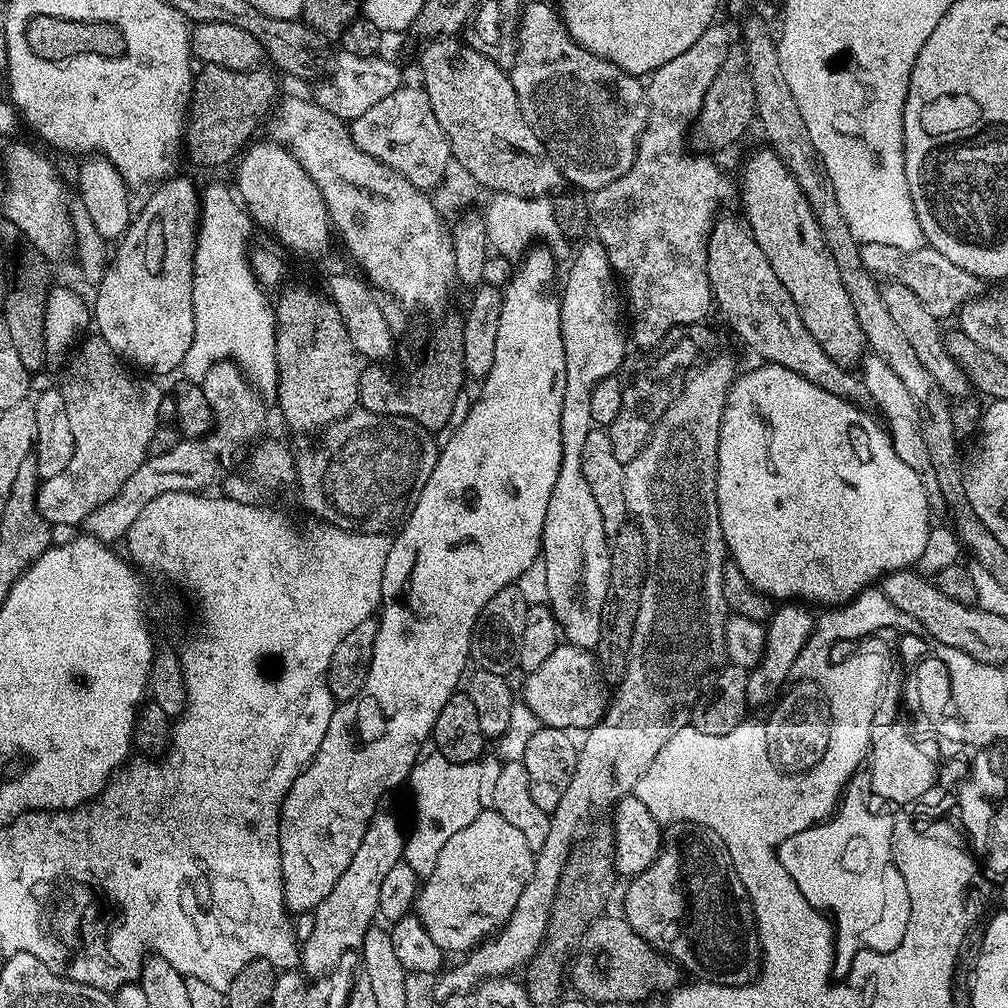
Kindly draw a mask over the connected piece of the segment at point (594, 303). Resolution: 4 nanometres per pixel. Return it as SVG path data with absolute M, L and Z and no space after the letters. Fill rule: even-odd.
M595 238L583 241L579 247L560 294L560 325L562 326L563 348L566 350L566 393L562 398L562 415L559 426L562 437L562 464L559 466L558 482L550 494L546 510L546 522L542 530L542 564L544 560L544 588L548 591L547 607L556 615L563 639L575 648L595 649L602 622L602 602L606 602L606 586L610 582L610 538L602 526L602 514L594 503L594 493L586 478L582 478L582 451L587 435L593 431L590 418L590 395L602 378L615 375L626 354L628 338L622 328L624 308L615 272L609 264L605 248Z

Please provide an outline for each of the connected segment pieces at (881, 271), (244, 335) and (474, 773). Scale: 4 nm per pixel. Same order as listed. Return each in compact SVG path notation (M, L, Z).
M870 242L860 244L860 258L865 271L873 278L881 276L881 281L895 282L914 290L914 294L918 294L918 302L922 302L922 306L926 306L926 310L930 310L930 314L937 318L955 317L960 307L982 288L980 277L962 270L962 266L954 266L946 254L930 246L907 252L898 250L898 246L882 246L882 242Z
M230 212L230 224L222 224L216 236L216 244L206 244L206 272L200 278L200 284L192 284L192 292L198 292L192 294L194 342L190 342L190 350L186 350L182 368L183 371L203 374L220 360L228 360L235 363L241 372L249 377L260 376L262 383L272 386L276 383L276 363L273 357L273 349L276 346L276 313L270 300L268 304L267 298L264 297L265 289L252 271L250 247L248 248L248 239L252 236L248 228L252 225L251 216L242 212Z
M439 754L421 755L412 767L410 785L416 799L416 821L407 829L402 860L420 877L426 877L434 870L438 854L462 826L470 826L482 811L479 802L480 764L459 764L450 762Z

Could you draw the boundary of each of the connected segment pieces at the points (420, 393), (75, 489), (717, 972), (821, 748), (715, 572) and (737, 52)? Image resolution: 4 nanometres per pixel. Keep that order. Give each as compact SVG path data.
M445 319L440 329L428 340L424 353L417 358L416 364L408 368L404 376L406 388L400 390L386 390L388 376L382 367L366 368L361 376L359 407L370 410L370 414L384 412L407 412L415 416L415 421L427 428L429 432L439 433L439 428L447 429L453 423L452 411L456 408L456 399L460 396L460 387L466 381L464 359L462 358L461 321Z
M99 334L90 336L63 365L64 377L58 381L62 402L66 402L66 415L70 417L70 430L74 433L74 454L70 458L70 466L66 466L62 474L43 481L36 491L36 510L40 513L40 519L53 526L83 525L84 519L91 512L98 510L104 502L110 502L126 478L130 478L130 474L134 474L134 470L138 470L138 466L142 466L142 462L148 459L150 438L154 438L154 430L158 426L158 402L162 389L148 380L131 376L124 369L125 361L116 355L115 350Z
M683 822L667 825L654 862L642 874L631 877L627 884L624 919L651 948L679 964L685 973L693 972L700 982L726 986L750 984L760 975L760 935L756 933L756 915L747 898L748 887L738 878L738 870L734 870L734 862L714 830Z
M795 681L791 686L779 695L763 723L767 754L772 764L788 774L806 772L822 760L829 742L830 722L828 702L815 681Z
M715 356L711 357L713 360L709 364L701 363L691 373L693 376L685 382L684 389L675 393L668 409L654 426L652 436L646 446L642 446L642 454L624 465L626 506L629 517L644 539L647 564L624 679L615 685L616 697L613 700L611 697L604 717L593 728L587 729L585 736L588 737L584 744L582 740L579 745L576 773L574 778L570 778L566 794L562 794L558 806L550 813L550 831L546 843L534 854L534 870L530 874L530 882L526 882L526 890L522 890L522 898L518 898L518 906L514 906L510 918L498 934L473 948L461 959L464 960L461 964L439 973L435 981L437 1001L443 1002L457 992L469 992L483 980L511 977L527 965L548 935L552 903L564 867L568 864L568 856L577 843L576 831L587 822L592 808L611 809L617 800L635 793L642 774L646 774L646 770L650 770L650 762L658 758L658 750L662 750L662 746L666 746L666 742L670 742L678 730L689 727L692 708L701 699L709 681L726 663L724 628L728 625L730 613L722 594L722 574L729 555L724 544L722 522L718 518L716 483L722 414L732 381L738 375L738 367L732 356Z
M734 46L728 51L726 62L722 62L718 74L714 74L714 82L710 82L710 90L706 90L706 98L702 102L702 110L694 125L694 140L701 144L703 151L712 154L715 148L724 148L727 144L736 144L744 136L748 127L753 127L756 120L756 99L754 98L754 82L750 82L748 59L743 47Z

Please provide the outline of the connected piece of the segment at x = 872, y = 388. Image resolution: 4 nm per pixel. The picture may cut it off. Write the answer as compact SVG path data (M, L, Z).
M867 353L860 364L860 372L866 390L870 392L872 404L879 408L879 415L883 418L885 427L889 432L891 444L894 446L898 458L910 466L922 478L922 486L928 495L929 509L938 510L944 508L942 490L938 490L938 478L935 478L933 466L930 463L930 454L927 453L926 442L921 435L921 424L918 418L917 406L907 393L906 386L899 381L898 374L890 368L881 356L876 353Z

